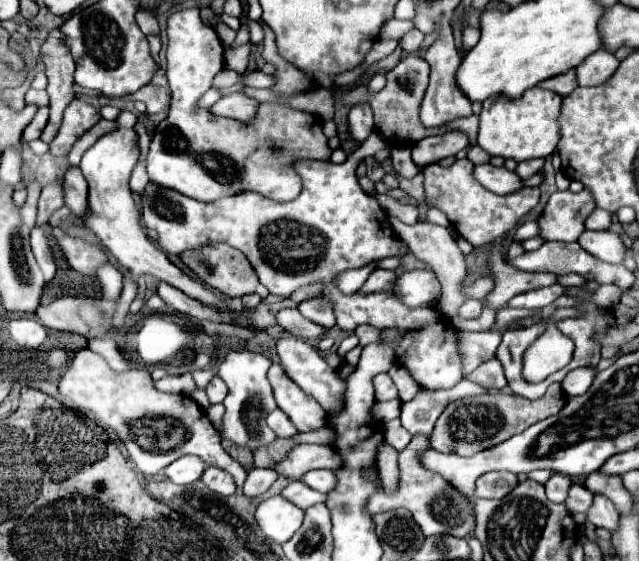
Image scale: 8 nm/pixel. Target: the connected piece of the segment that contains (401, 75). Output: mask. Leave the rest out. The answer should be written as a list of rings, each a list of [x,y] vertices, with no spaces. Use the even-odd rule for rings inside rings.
[[[404,55],[402,61],[390,69],[386,73],[386,87],[378,93],[354,93],[352,89],[346,89],[344,93],[344,103],[346,105],[356,105],[356,103],[368,103],[372,113],[374,113],[374,125],[380,131],[380,135],[384,139],[390,139],[390,143],[416,143],[424,137],[430,135],[442,135],[448,131],[456,131],[456,129],[426,129],[422,127],[422,123],[418,121],[418,109],[424,97],[424,91],[428,87],[428,63],[424,59],[420,59],[418,55]]]

